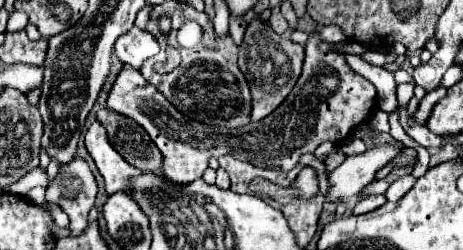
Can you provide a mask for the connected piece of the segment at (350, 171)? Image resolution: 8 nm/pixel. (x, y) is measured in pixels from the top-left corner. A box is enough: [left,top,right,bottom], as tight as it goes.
[329,143,403,201]

